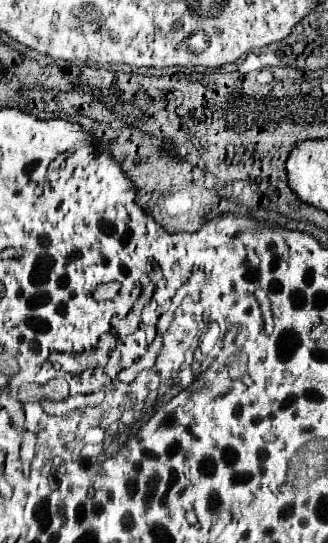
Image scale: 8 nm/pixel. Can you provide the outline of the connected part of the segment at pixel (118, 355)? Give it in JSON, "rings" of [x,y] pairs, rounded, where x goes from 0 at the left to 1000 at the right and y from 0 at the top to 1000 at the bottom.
{"rings":[[[479,575],[479,584],[451,599],[445,608],[421,604],[421,608],[381,621],[366,621],[372,632],[348,639],[332,650],[326,674],[317,678],[320,687],[335,692],[351,692],[363,665],[372,663],[372,680],[387,678],[393,665],[396,674],[451,645],[451,637],[476,617],[476,602],[488,586],[488,576]]]}

